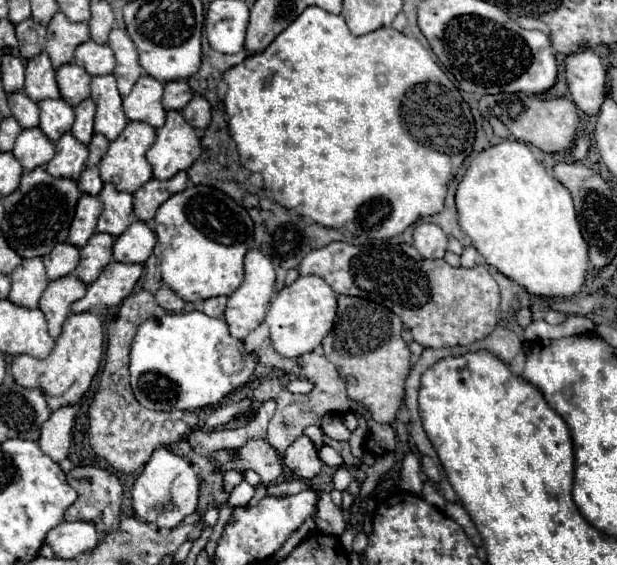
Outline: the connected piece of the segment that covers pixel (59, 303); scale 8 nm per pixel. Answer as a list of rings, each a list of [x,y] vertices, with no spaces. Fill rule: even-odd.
[[[62,276],[62,280],[52,280],[40,298],[40,310],[46,314],[48,332],[52,338],[58,338],[62,324],[70,314],[72,302],[80,300],[86,294],[86,284],[76,276]]]

